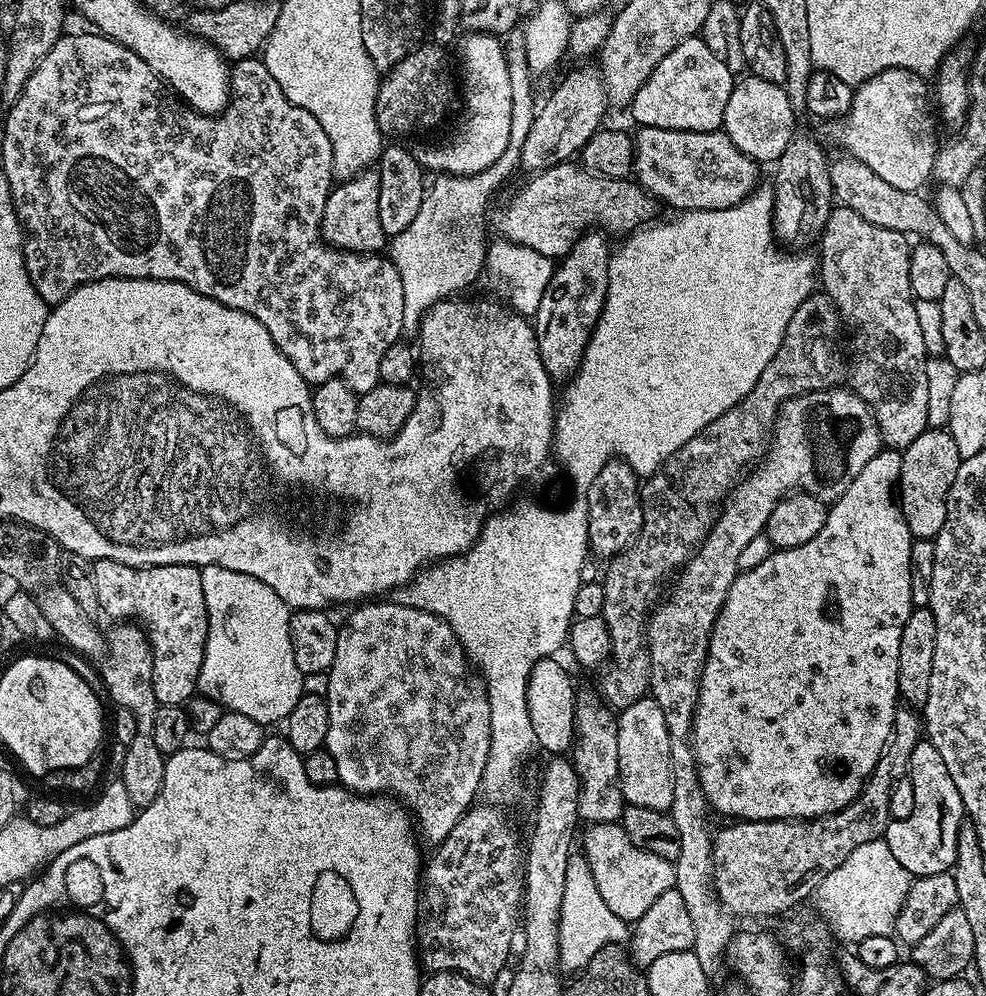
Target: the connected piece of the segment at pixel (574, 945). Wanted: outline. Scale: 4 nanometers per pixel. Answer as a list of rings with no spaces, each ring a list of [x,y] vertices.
[[[583,854],[568,857],[566,866],[565,890],[560,906],[559,927],[556,933],[557,946],[560,951],[559,967],[569,968],[572,974],[579,973],[607,944],[624,944],[630,936],[629,921],[618,918],[610,906],[598,894],[598,886],[594,886],[594,878],[590,874],[588,859]]]

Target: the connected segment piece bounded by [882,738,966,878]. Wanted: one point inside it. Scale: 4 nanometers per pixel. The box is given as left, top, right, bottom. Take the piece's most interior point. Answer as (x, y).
(925, 841)

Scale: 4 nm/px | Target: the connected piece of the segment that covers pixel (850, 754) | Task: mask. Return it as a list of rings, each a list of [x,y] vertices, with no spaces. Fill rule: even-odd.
[[[885,447],[878,454],[874,454],[874,458],[870,458],[870,462],[866,462],[866,466],[862,466],[862,470],[858,470],[858,474],[852,478],[850,486],[846,486],[844,493],[831,501],[832,504],[828,508],[822,530],[818,530],[818,534],[814,534],[814,538],[810,538],[805,544],[793,548],[775,549],[765,560],[758,562],[758,566],[744,568],[730,586],[730,590],[726,594],[726,602],[721,606],[719,614],[712,622],[712,631],[708,633],[708,657],[704,659],[704,669],[700,672],[700,693],[696,696],[696,710],[692,713],[692,734],[690,737],[692,752],[696,756],[696,769],[700,772],[702,790],[706,794],[709,805],[715,811],[717,808],[722,815],[732,816],[728,818],[735,818],[740,822],[745,820],[813,820],[814,817],[824,816],[827,812],[842,810],[850,802],[854,802],[854,798],[858,798],[858,794],[868,781],[868,776],[875,770],[876,763],[880,761],[880,755],[888,747],[892,735],[894,714],[900,700],[900,691],[898,690],[898,650],[902,646],[902,626],[906,626],[906,618],[910,618],[914,607],[914,601],[912,601],[914,599],[912,591],[912,542],[914,537],[912,531],[906,526],[904,515],[900,509],[899,487],[900,452],[895,448]]]

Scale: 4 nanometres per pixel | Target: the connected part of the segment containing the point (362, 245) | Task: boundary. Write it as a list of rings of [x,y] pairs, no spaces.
[[[375,170],[351,176],[329,191],[320,219],[320,234],[328,247],[342,252],[376,254],[385,247],[386,237],[382,221],[378,219],[378,174]]]

